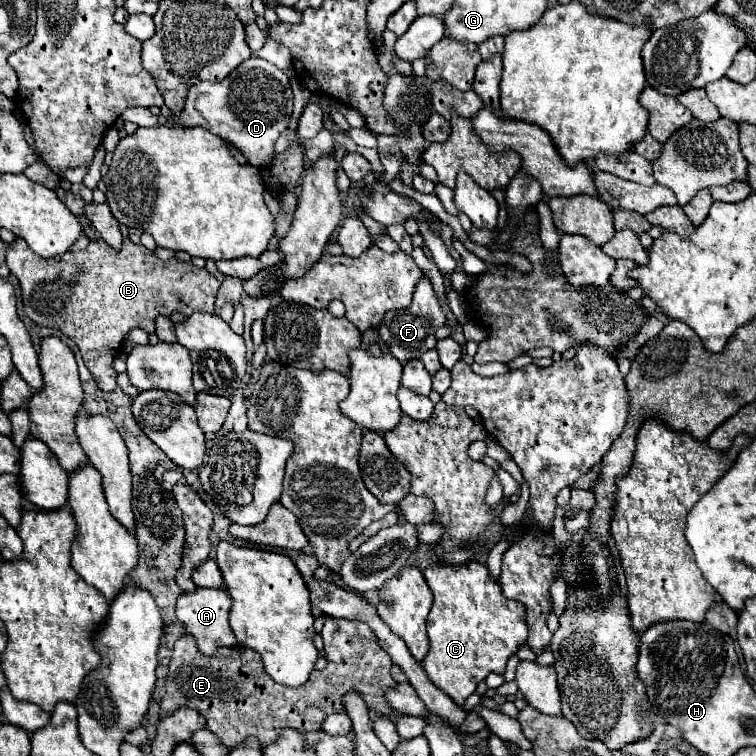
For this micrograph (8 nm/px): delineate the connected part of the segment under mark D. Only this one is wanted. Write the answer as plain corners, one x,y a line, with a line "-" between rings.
249,57
247,61
243,61
237,69
233,69
223,81
219,83
209,83
209,81
199,81
195,85
189,87
187,99
185,99
185,109
181,113
171,113
169,109
165,109
165,105
161,107
161,115
175,127
205,127
207,131
215,133
217,137
229,141
231,145
235,145
251,165
255,165
257,169
267,169
275,157
275,141
281,133
287,131
289,127
289,119
293,113
293,91
289,85
289,77
279,71
273,63
265,61
265,59
257,59
257,57

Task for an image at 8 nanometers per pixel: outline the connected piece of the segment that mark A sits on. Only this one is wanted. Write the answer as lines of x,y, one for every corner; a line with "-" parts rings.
195,589
193,593
183,593
177,599
177,619
185,625
187,633
191,633
205,655
215,655
221,647
237,645
237,639
229,627
229,609
231,609
231,595
227,589

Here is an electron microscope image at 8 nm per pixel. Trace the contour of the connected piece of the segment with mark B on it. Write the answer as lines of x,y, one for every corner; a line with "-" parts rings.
15,237
7,249
7,267
19,279
25,315
39,327
55,329
75,341
87,369
103,391
117,387
113,359
131,329
141,327
153,333
155,317
169,317
171,311
181,311
185,317
195,311
211,313
219,291
219,281
205,267
195,267
177,257
163,261
131,239
123,241
121,251
97,239
89,241
83,251
43,259
29,249
25,239

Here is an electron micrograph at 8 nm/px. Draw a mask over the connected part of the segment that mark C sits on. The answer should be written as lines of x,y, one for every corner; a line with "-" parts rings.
469,561
467,565
445,565
445,563
433,563
425,571
425,581
429,589
433,591
433,607
427,617
427,633
431,641
431,649
427,657
421,661
423,669
427,671
427,677
437,685
441,691
445,691
459,707
463,707
463,701
475,693
477,683
483,681
491,671
503,673
507,659
527,641
527,625
525,625
525,607
519,601
507,599
501,593
501,587
495,579
489,577
487,567

